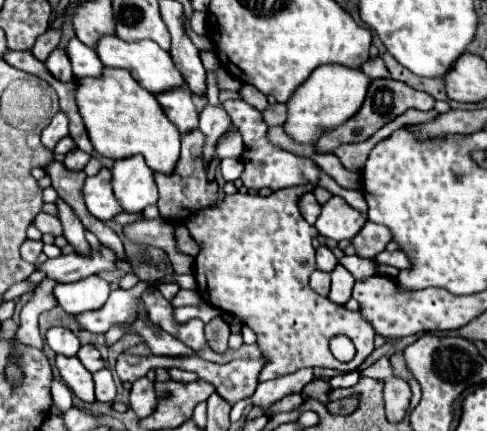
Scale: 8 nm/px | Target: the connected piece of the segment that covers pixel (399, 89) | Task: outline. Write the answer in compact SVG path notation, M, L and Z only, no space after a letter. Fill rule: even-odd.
M379 78L379 80L371 80L369 90L367 90L367 98L361 106L361 110L347 120L345 124L341 124L339 128L331 130L331 134L325 134L319 142L317 142L317 152L319 154L331 154L335 148L343 146L343 144L357 144L357 142L365 142L369 140L379 128L383 128L387 122L391 122L393 118L401 116L405 110L409 108L417 108L417 110L431 110L435 106L435 98L427 92L421 90L413 90L407 84L393 80L393 78Z

